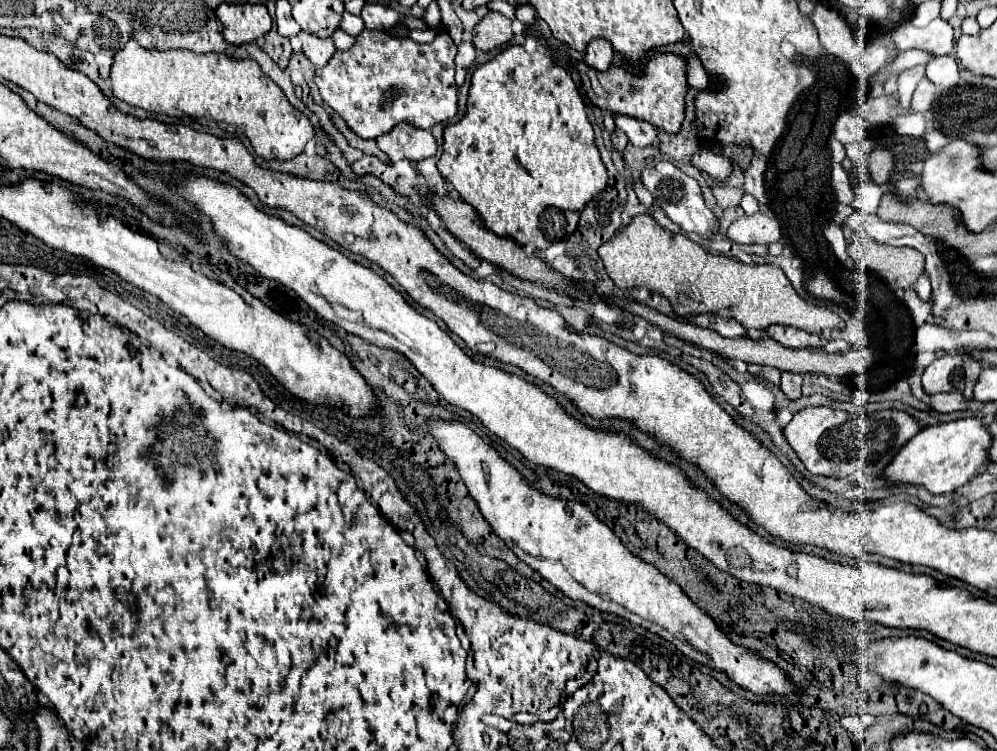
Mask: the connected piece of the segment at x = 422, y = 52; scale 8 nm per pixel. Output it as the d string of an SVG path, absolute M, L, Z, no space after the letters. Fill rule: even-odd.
M363 30L349 52L335 52L327 66L319 68L315 74L315 84L321 92L321 98L339 112L351 130L355 130L361 138L377 138L389 132L395 124L407 120L413 126L431 128L439 122L449 122L455 118L459 106L457 84L455 84L455 56L457 46L447 32L439 32L433 42L419 44L411 38L393 38L381 30Z

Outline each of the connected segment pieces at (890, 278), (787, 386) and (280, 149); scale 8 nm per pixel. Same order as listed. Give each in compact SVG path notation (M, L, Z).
M863 232L853 234L851 244L847 244L847 252L859 268L877 272L893 288L911 288L925 268L925 258L921 252L913 248L877 244Z
M783 372L781 390L785 392L787 398L797 400L797 398L801 396L801 382L803 382L803 374L797 374L797 372Z
M129 40L123 50L113 56L111 66L111 86L115 98L139 106L153 114L169 114L177 118L195 118L203 126L217 126L233 134L245 134L251 140L253 150L267 160L291 160L303 152L305 144L315 136L315 128L307 114L293 108L281 88L263 74L255 60L237 60L219 52L197 54L189 50L147 50L139 42Z

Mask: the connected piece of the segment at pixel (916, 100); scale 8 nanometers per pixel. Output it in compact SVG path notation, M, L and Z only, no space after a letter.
M921 78L921 82L917 84L917 88L913 92L913 100L911 100L913 112L925 112L925 110L929 110L929 106L933 104L935 98L937 98L935 84L931 84L927 78Z

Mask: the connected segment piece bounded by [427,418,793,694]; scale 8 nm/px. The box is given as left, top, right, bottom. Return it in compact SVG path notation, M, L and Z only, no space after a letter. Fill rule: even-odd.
M429 418L427 426L441 452L453 462L491 530L521 562L537 570L565 596L583 600L601 612L617 614L659 634L695 662L723 670L745 690L755 694L789 694L793 690L787 676L775 664L733 644L717 628L711 616L697 608L683 590L665 578L653 564L631 554L615 532L597 520L585 504L553 498L533 488L515 466L501 458L493 446L483 442L459 420Z

